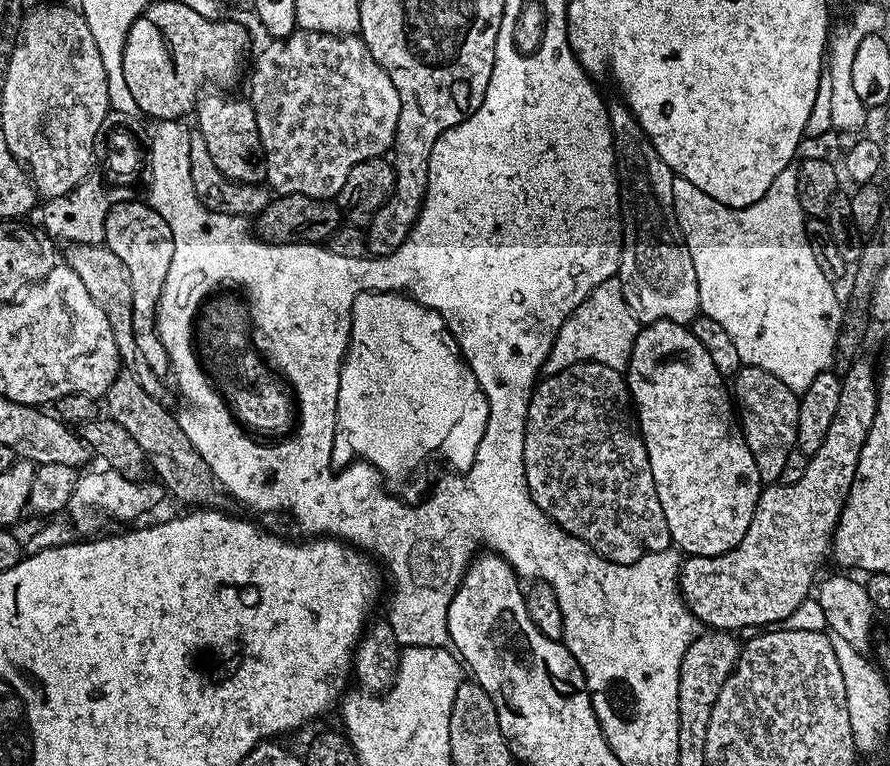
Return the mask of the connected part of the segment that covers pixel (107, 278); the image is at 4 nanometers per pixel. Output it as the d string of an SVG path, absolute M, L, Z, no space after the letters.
M74 244L67 251L66 263L68 267L74 270L74 274L78 274L78 278L82 278L82 283L86 286L86 290L90 290L90 298L94 298L94 302L98 302L98 306L102 306L102 314L106 314L106 318L110 322L110 330L114 330L114 342L121 348L127 367L128 364L132 367L129 368L131 375L135 376L137 382L150 395L159 397L161 395L161 377L151 372L150 366L143 360L138 346L135 345L134 330L131 326L131 278L130 274L127 273L126 266L104 244Z

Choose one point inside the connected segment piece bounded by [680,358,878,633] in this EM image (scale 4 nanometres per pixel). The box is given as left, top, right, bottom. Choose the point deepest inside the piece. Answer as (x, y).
(763, 581)

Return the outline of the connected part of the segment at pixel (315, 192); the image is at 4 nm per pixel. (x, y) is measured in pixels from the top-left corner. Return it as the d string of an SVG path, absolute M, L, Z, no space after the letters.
M297 30L285 40L276 38L268 43L272 44L256 56L250 95L258 122L262 172L267 187L276 196L306 194L323 200L339 197L350 170L358 162L383 157L396 141L400 113L398 90L359 35L331 36L328 32Z

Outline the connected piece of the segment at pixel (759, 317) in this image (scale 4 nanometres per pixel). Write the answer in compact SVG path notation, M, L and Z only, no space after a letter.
M790 166L786 170L782 170L782 174L778 174L778 178L774 178L770 190L766 190L766 194L758 202L754 202L751 208L728 208L725 204L714 202L714 198L710 198L710 194L704 194L702 190L698 190L698 186L693 186L690 182L679 178L673 179L672 193L674 194L676 221L684 235L684 245L690 250L690 258L694 262L694 274L698 274L701 313L714 318L714 322L719 322L725 328L726 334L730 334L734 347L738 349L741 365L770 370L770 374L774 374L774 378L782 378L782 382L786 382L786 386L789 386L792 392L797 394L805 392L810 386L810 382L814 382L814 378L818 378L818 374L814 372L814 356L800 354L800 340L837 340L840 337L842 321L840 321L840 300L836 297L835 290L832 289L835 288L833 281L828 280L826 274L822 274L822 270L818 266L818 258L814 258L814 250L810 250L808 239L801 238L806 228L806 217L804 207L800 204L796 168Z

